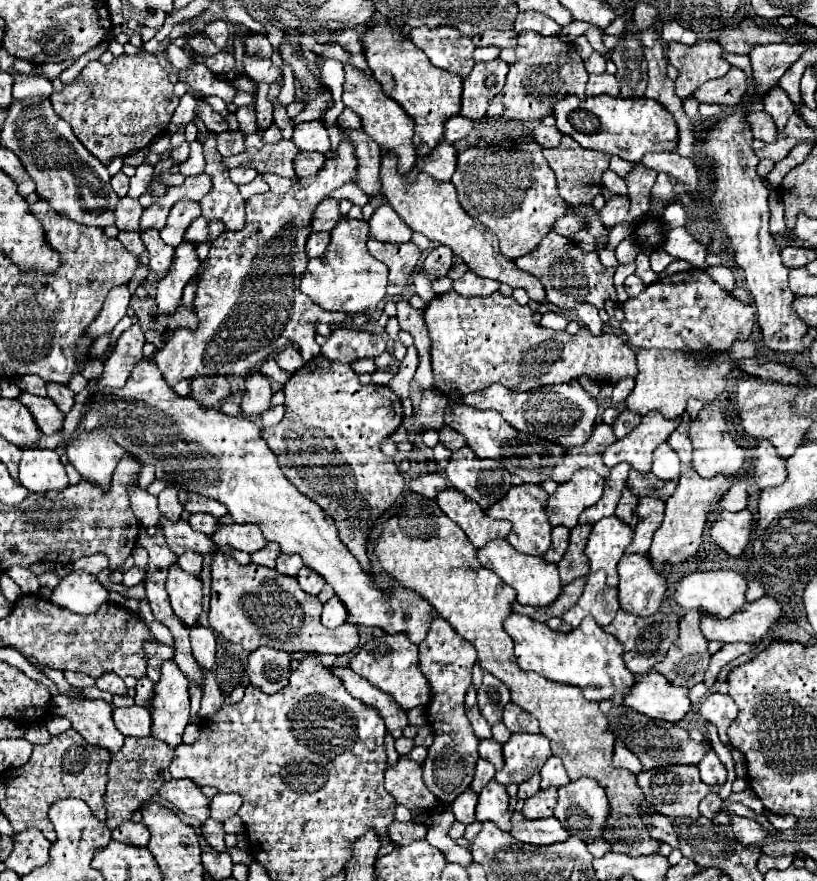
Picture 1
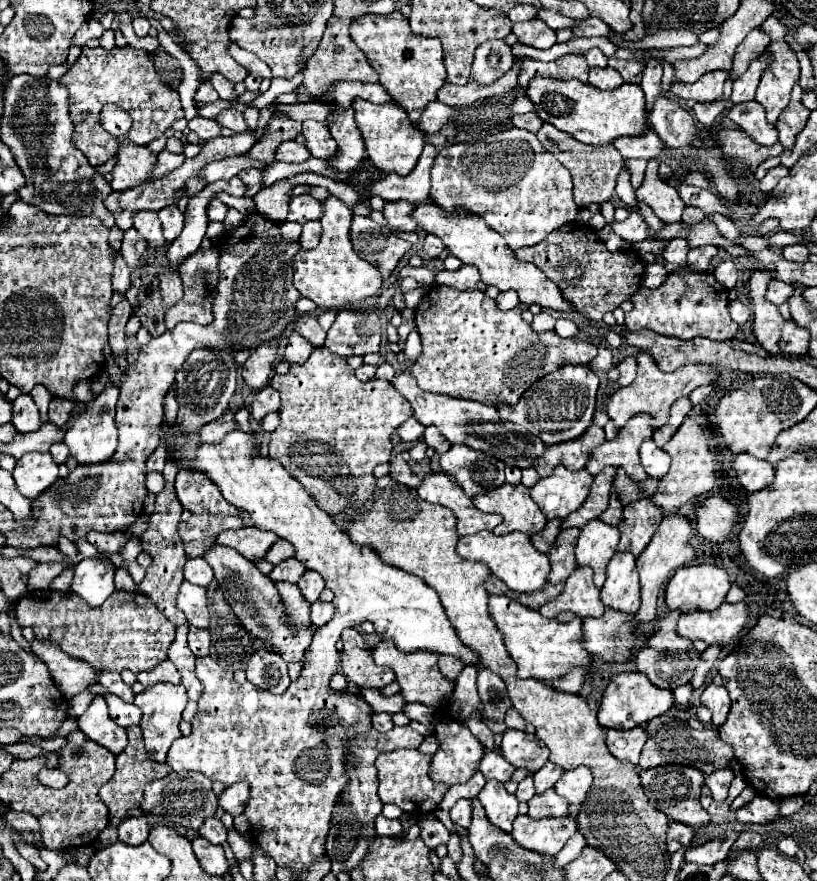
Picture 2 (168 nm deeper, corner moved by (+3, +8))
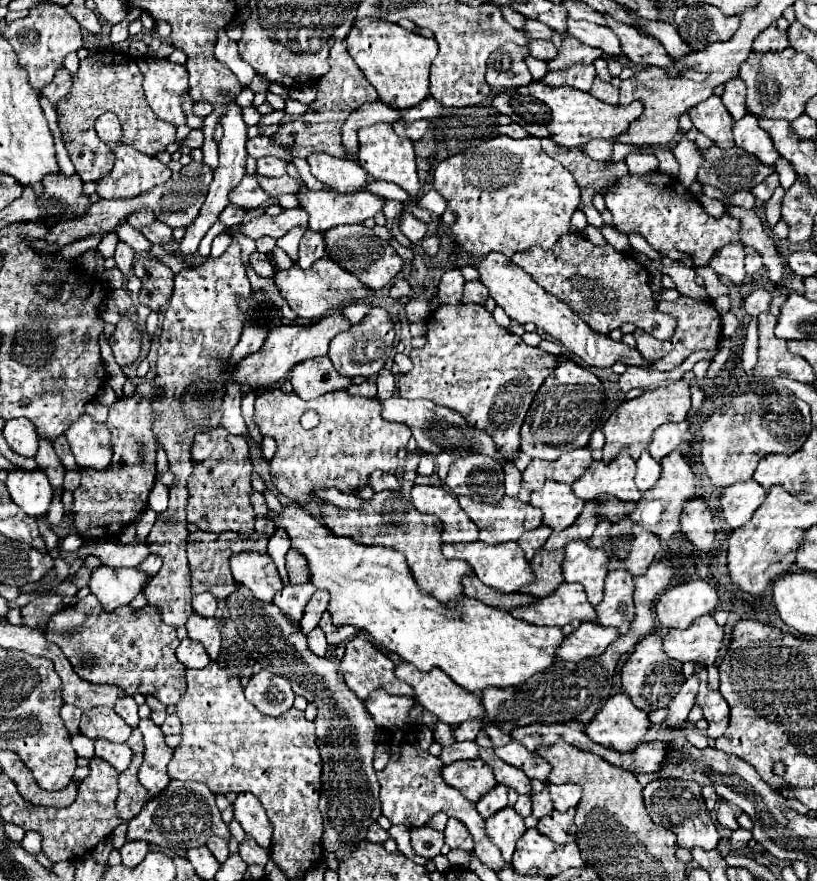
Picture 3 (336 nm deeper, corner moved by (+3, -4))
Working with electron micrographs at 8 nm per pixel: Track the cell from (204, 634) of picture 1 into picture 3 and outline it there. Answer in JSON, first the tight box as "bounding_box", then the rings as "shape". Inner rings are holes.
{"bounding_box":[177,637,209,669],"shape":[[[185,637],[179,647],[177,647],[177,659],[189,667],[189,669],[201,669],[205,665],[209,665],[209,657],[205,653],[205,649],[201,647],[201,643]]]}

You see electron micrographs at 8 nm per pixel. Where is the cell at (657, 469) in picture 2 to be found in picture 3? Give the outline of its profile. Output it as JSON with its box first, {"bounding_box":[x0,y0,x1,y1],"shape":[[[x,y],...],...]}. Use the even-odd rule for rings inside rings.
{"bounding_box":[635,451,661,491],"shape":[[[643,451],[639,461],[637,461],[637,475],[635,475],[635,485],[639,491],[651,489],[661,475],[661,465],[649,455],[649,451]]]}

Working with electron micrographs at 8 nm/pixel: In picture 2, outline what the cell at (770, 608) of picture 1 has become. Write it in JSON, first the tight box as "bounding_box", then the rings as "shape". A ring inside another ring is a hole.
{"bounding_box":[677,601,751,647],"shape":[[[743,601],[723,603],[715,611],[681,613],[677,631],[679,635],[691,641],[703,639],[709,645],[725,647],[731,639],[739,637],[739,633],[747,627],[749,617],[751,617],[751,611]]]}

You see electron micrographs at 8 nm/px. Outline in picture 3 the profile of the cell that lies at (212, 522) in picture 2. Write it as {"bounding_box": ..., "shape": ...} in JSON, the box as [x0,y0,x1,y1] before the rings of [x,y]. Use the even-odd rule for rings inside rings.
{"bounding_box":[187,531,269,599],"shape":[[[197,531],[191,535],[191,541],[187,543],[187,557],[189,557],[189,571],[191,571],[191,593],[199,595],[209,591],[215,599],[227,599],[235,589],[237,581],[231,575],[229,569],[229,557],[243,551],[255,551],[255,553],[267,553],[267,541],[269,537],[265,533],[251,533],[243,535],[228,531],[225,533],[203,533]]]}

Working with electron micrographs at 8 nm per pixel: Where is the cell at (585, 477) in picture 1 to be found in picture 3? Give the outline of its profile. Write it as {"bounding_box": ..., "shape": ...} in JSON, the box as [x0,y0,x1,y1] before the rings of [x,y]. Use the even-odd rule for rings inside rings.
{"bounding_box":[529,481,585,531],"shape":[[[545,481],[543,489],[531,493],[529,505],[543,511],[543,525],[551,527],[553,531],[563,531],[575,523],[585,503],[573,495],[569,485]]]}

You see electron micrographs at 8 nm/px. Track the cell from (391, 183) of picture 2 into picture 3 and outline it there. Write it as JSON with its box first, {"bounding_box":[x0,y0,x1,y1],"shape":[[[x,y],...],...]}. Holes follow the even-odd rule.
{"bounding_box":[297,191,383,233],"shape":[[[305,191],[297,193],[297,201],[309,213],[309,229],[319,233],[345,223],[363,223],[383,207],[381,197],[369,191],[345,197],[333,191]]]}

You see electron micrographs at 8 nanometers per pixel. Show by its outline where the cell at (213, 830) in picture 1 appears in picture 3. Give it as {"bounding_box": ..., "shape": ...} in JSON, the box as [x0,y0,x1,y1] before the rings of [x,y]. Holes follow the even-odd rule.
{"bounding_box":[207,837,229,865],"shape":[[[211,837],[211,839],[207,841],[207,847],[209,847],[209,851],[215,855],[215,859],[217,859],[221,865],[227,861],[229,849],[227,849],[227,841],[225,841],[223,837]]]}

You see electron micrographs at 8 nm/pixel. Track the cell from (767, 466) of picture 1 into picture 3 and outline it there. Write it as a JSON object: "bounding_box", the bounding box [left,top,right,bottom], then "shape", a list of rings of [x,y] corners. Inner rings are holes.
{"bounding_box":[719,481,767,529],"shape":[[[745,481],[725,487],[719,499],[721,499],[721,513],[729,523],[729,527],[739,529],[741,525],[745,525],[765,497],[767,491],[755,481]]]}

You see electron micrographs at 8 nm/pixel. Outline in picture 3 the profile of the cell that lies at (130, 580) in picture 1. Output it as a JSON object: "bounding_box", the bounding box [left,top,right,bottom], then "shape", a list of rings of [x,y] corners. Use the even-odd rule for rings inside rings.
{"bounding_box":[139,554,163,577],"shape":[[[150,554],[147,559],[145,559],[145,561],[139,565],[139,569],[147,571],[149,576],[152,577],[156,575],[159,572],[159,569],[162,567],[163,562],[161,559],[162,558],[157,555]]]}

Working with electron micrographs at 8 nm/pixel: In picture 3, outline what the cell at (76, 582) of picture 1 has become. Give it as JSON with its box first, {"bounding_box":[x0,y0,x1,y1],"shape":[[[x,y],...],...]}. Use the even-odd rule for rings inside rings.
{"bounding_box":[89,567,149,611],"shape":[[[97,567],[91,575],[89,587],[91,593],[97,595],[99,603],[105,611],[113,611],[117,607],[129,605],[137,593],[147,585],[149,575],[141,569],[113,569],[113,567]]]}

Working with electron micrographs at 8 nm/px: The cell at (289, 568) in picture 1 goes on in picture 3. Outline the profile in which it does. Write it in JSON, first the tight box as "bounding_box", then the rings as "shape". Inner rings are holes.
{"bounding_box":[273,583,315,627],"shape":[[[311,583],[285,585],[281,591],[275,593],[273,603],[281,609],[281,613],[289,617],[289,621],[293,621],[293,625],[299,627],[301,613],[305,611],[305,605],[313,593],[315,593],[315,587]]]}

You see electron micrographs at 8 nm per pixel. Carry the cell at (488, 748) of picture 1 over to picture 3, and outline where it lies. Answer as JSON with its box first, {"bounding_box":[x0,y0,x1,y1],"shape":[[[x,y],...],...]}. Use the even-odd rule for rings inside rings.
{"bounding_box":[475,785,507,819],"shape":[[[505,785],[493,787],[489,793],[485,793],[481,797],[481,801],[475,807],[477,807],[477,811],[481,813],[483,819],[489,819],[493,813],[507,807],[507,787]]]}

